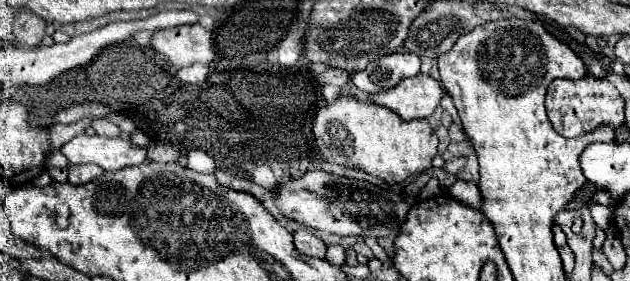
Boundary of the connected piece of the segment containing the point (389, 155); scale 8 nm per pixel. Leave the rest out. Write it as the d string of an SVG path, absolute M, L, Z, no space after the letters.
M340 93L334 103L321 107L314 117L312 133L316 147L328 161L366 171L390 185L432 169L432 157L438 147L438 137L428 127L426 119L404 121L394 111L378 103L368 103L368 99L360 101L352 93Z

